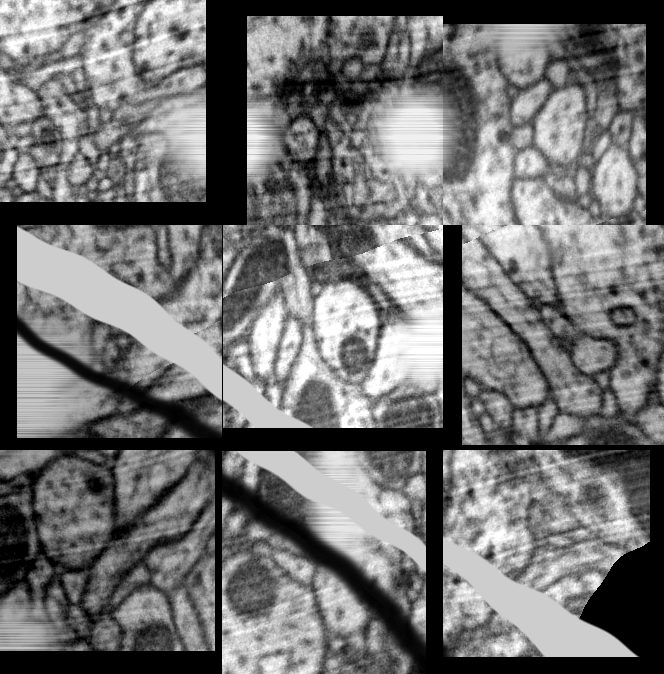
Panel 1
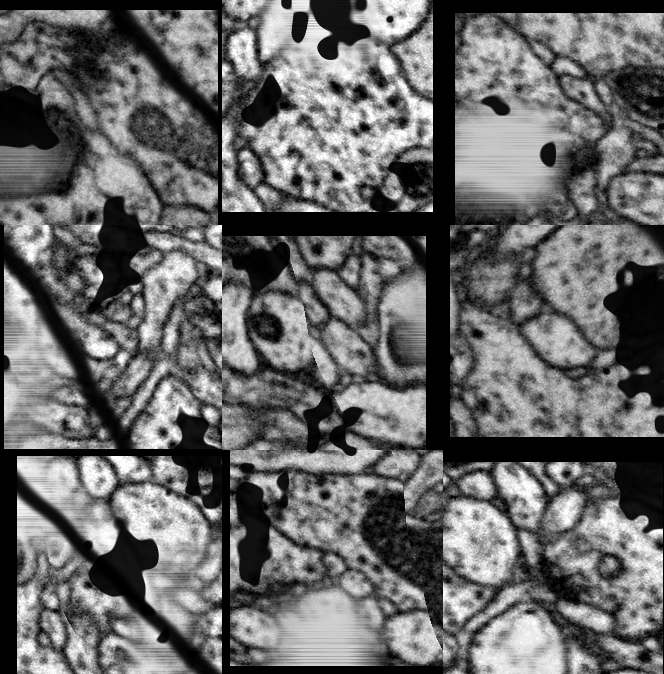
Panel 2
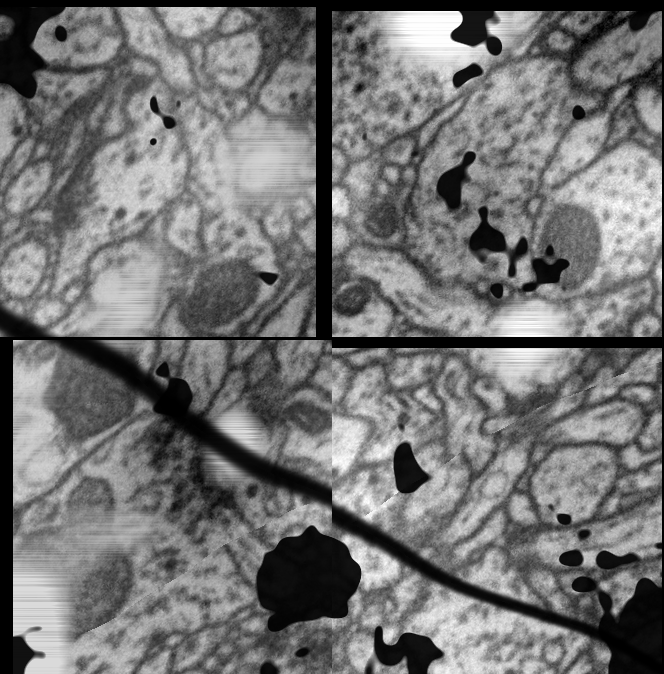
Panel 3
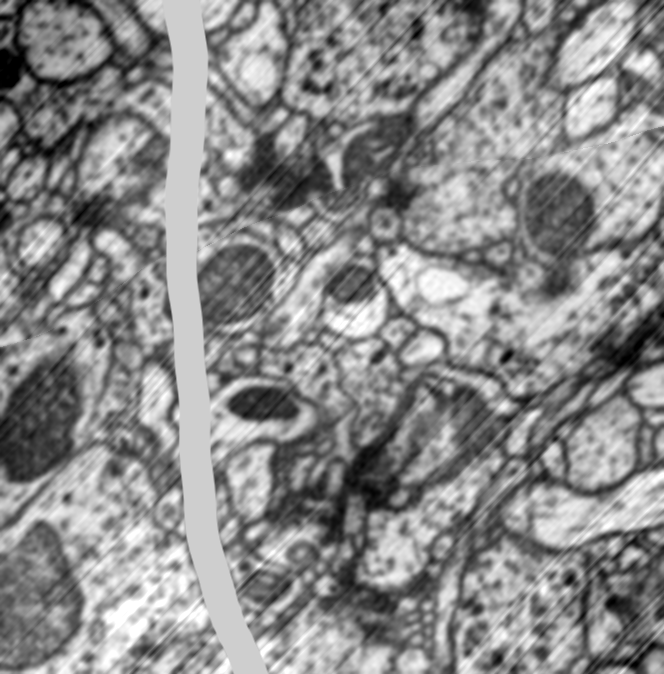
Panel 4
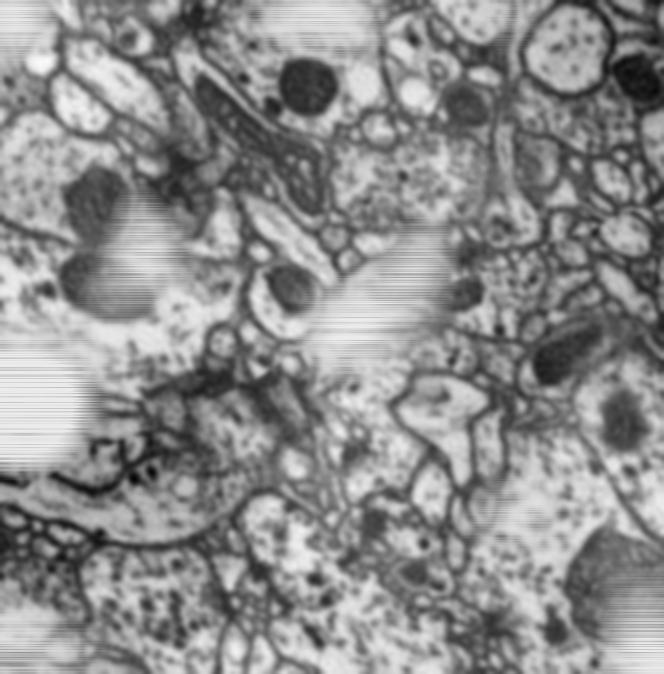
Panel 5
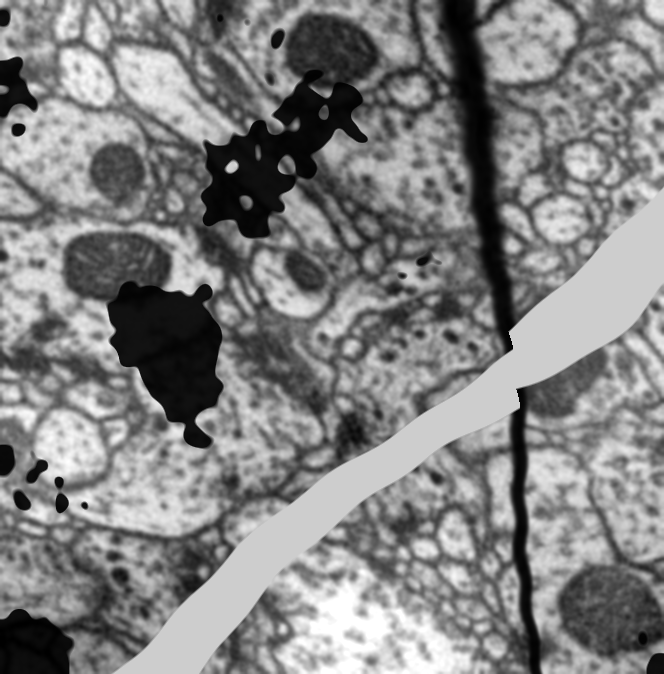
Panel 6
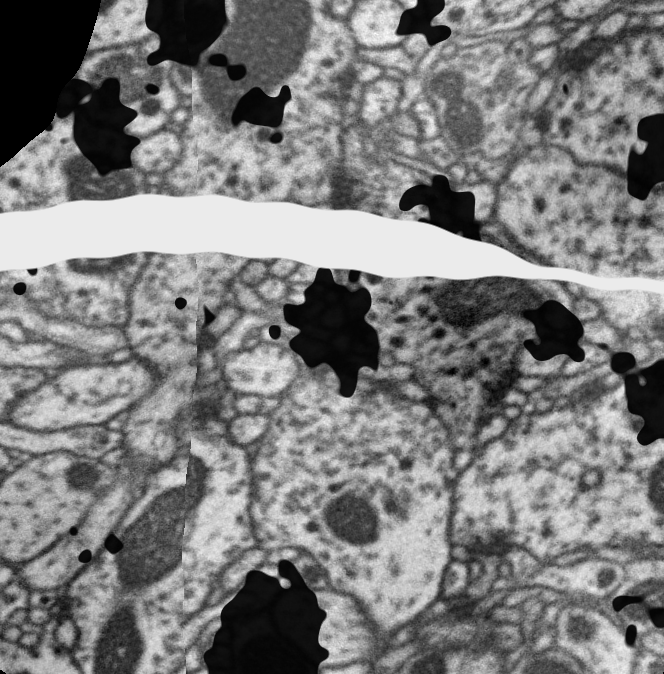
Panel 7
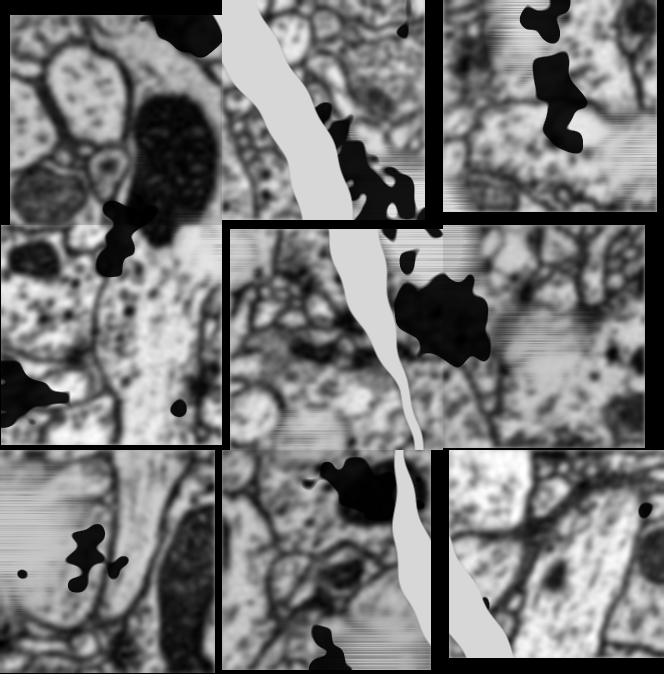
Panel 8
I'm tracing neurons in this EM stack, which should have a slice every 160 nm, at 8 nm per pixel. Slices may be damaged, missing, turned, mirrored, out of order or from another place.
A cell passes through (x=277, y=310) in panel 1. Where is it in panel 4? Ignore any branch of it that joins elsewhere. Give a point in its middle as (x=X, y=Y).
(x=424, y=347)

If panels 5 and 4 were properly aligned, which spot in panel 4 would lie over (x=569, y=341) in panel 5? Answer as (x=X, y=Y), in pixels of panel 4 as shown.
(x=86, y=353)

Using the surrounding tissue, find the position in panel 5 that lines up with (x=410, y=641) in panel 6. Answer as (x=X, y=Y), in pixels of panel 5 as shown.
(x=381, y=613)

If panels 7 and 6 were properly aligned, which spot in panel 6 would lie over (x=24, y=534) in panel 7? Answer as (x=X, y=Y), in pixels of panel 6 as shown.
(x=32, y=151)

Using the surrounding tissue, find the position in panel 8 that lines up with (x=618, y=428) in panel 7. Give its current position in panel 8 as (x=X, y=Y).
(x=634, y=327)

